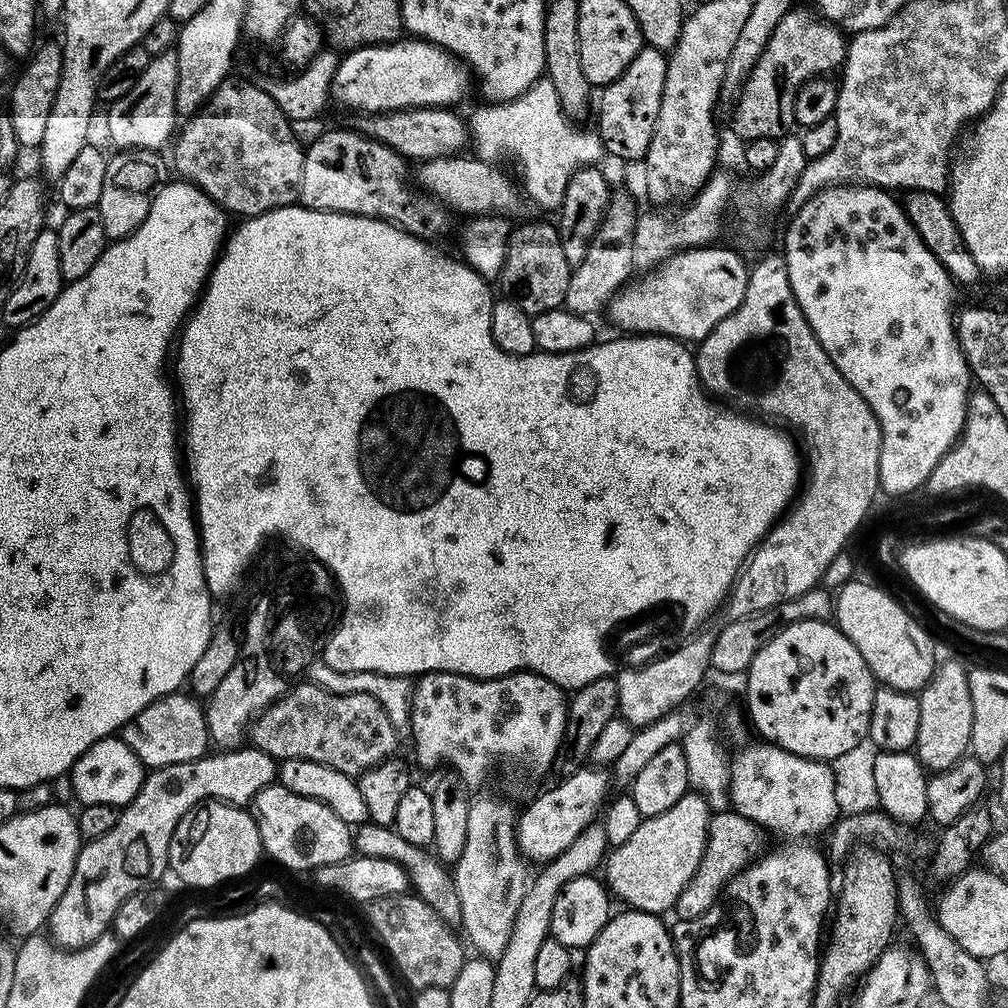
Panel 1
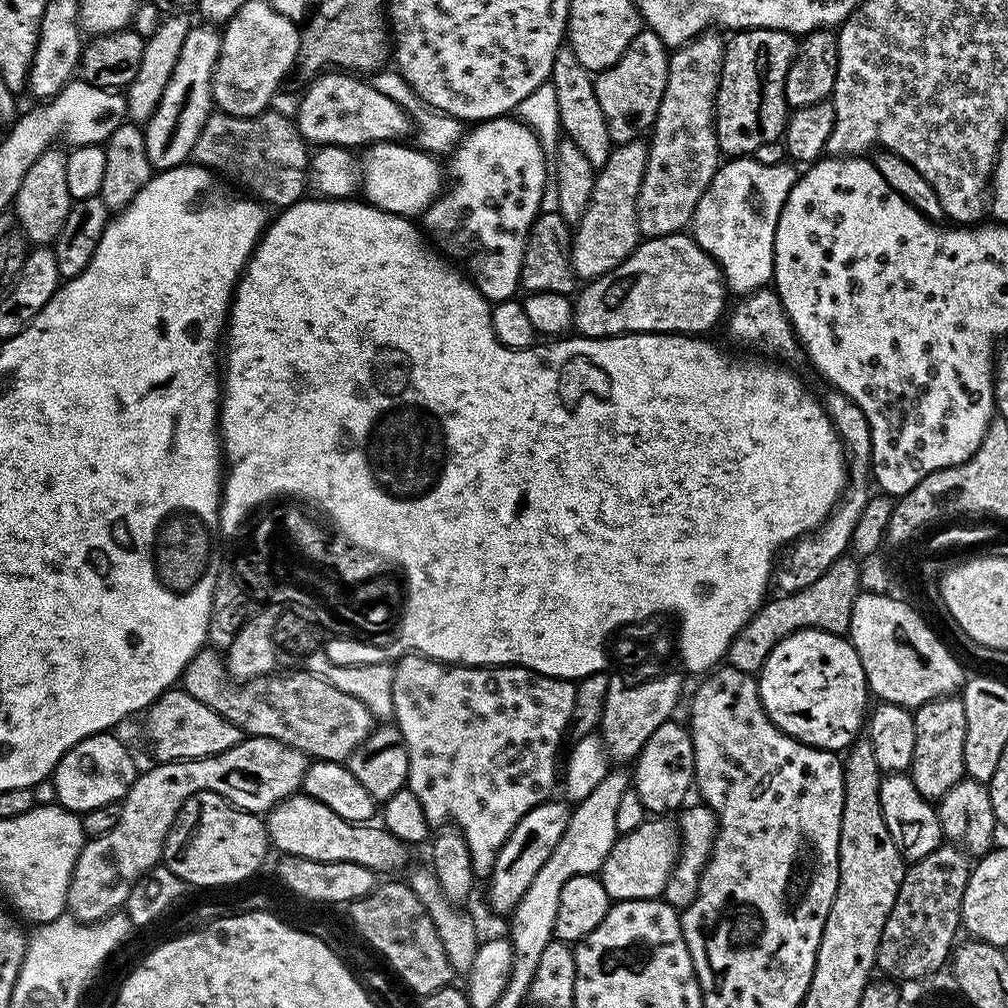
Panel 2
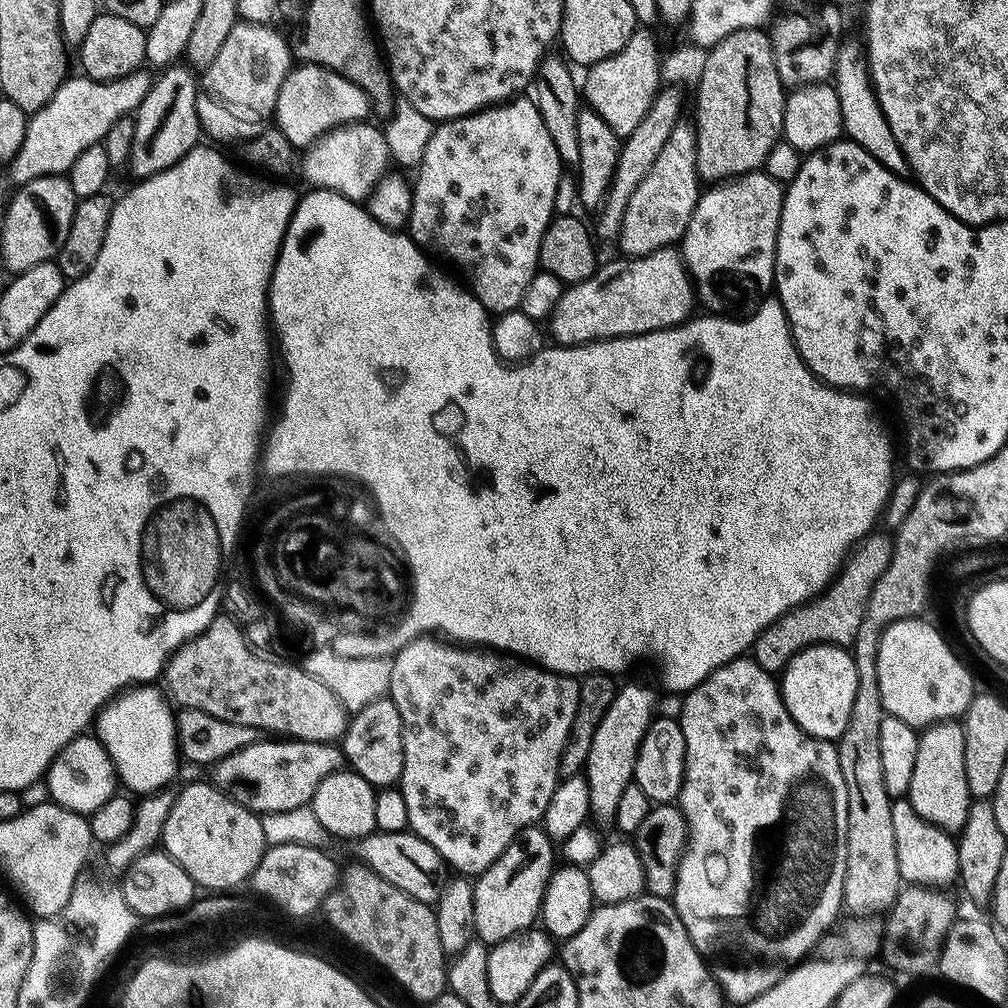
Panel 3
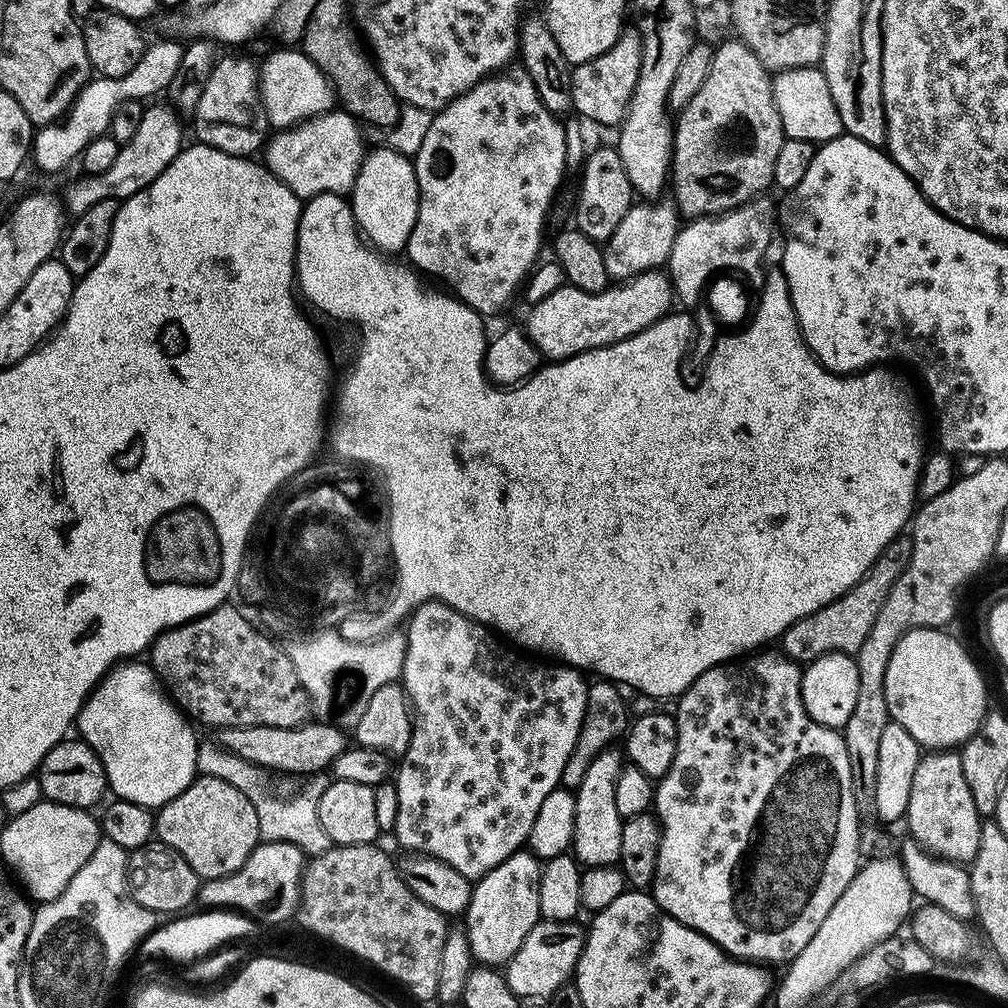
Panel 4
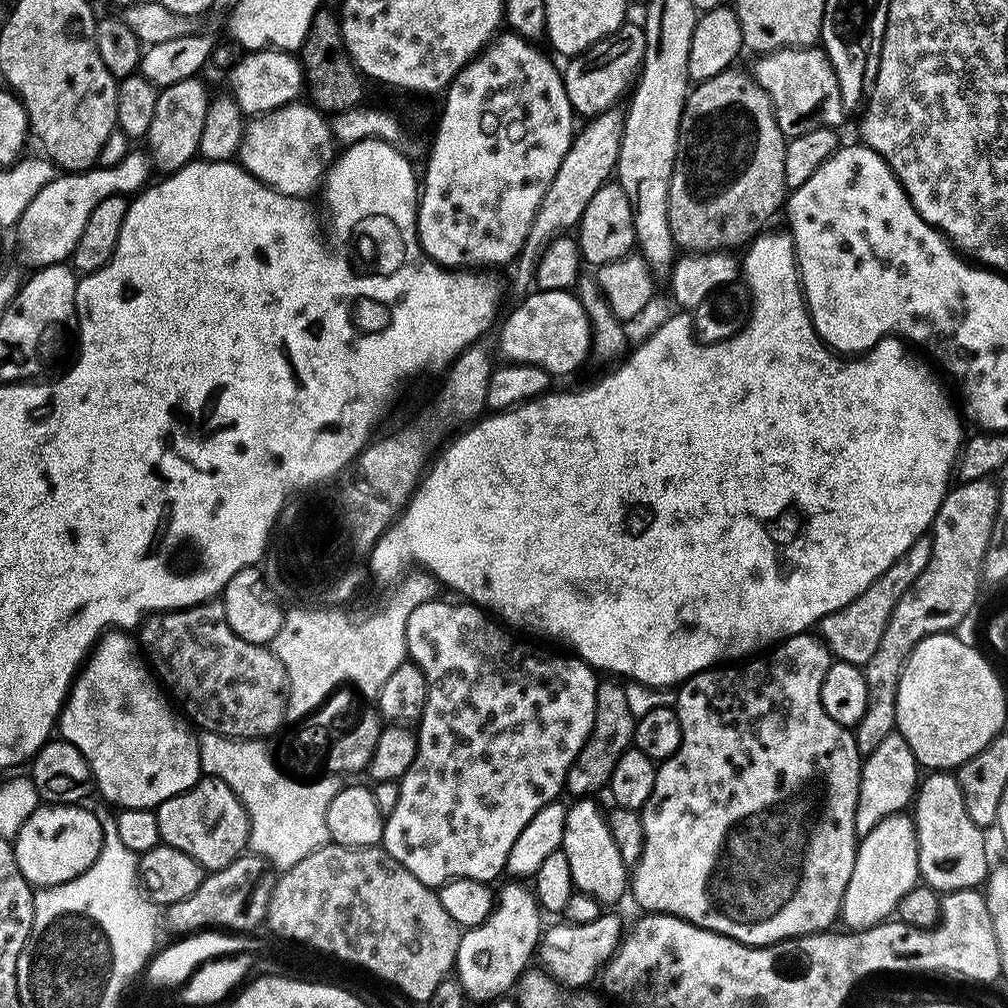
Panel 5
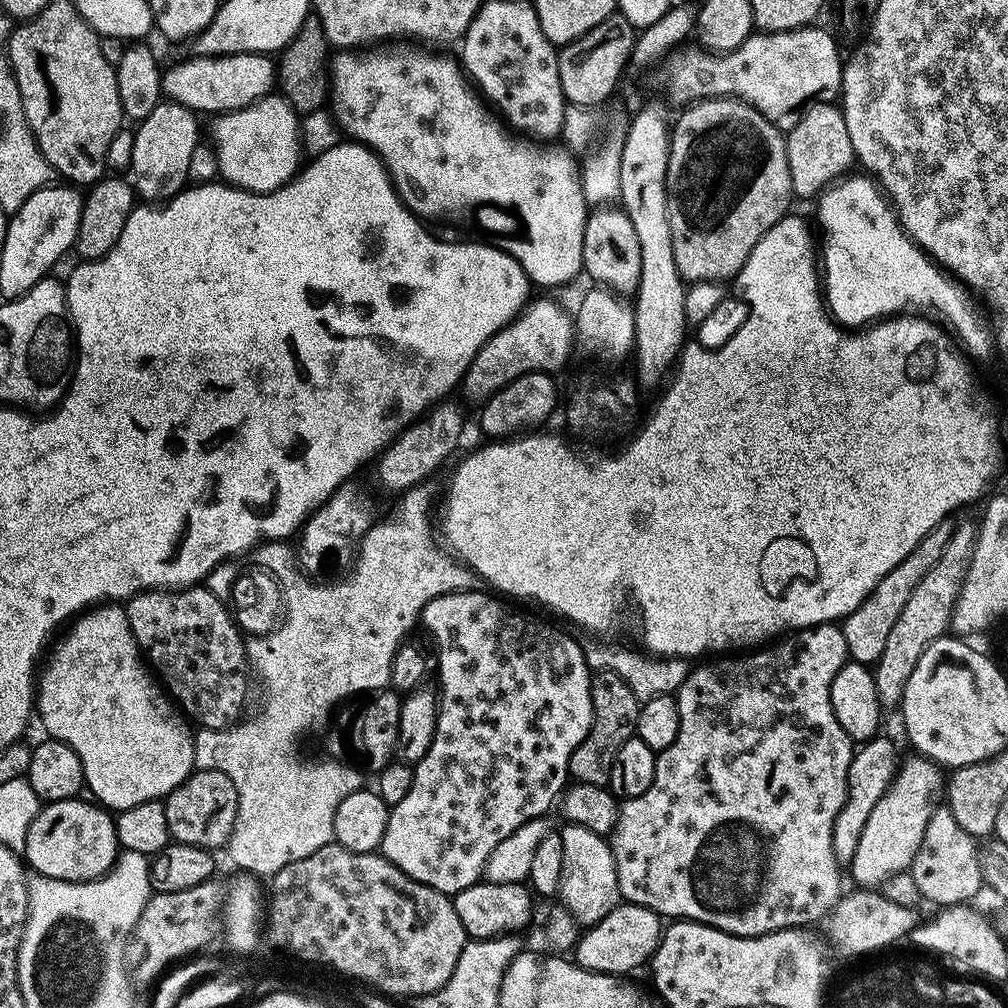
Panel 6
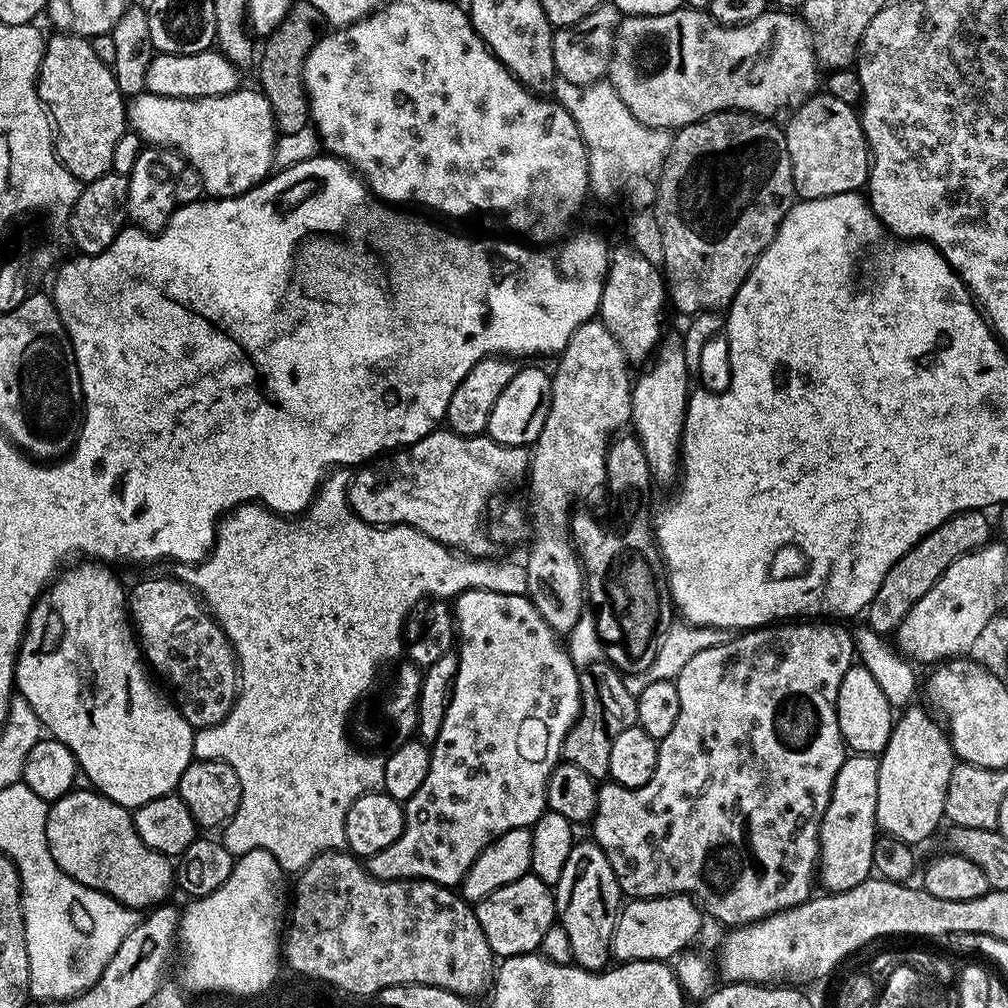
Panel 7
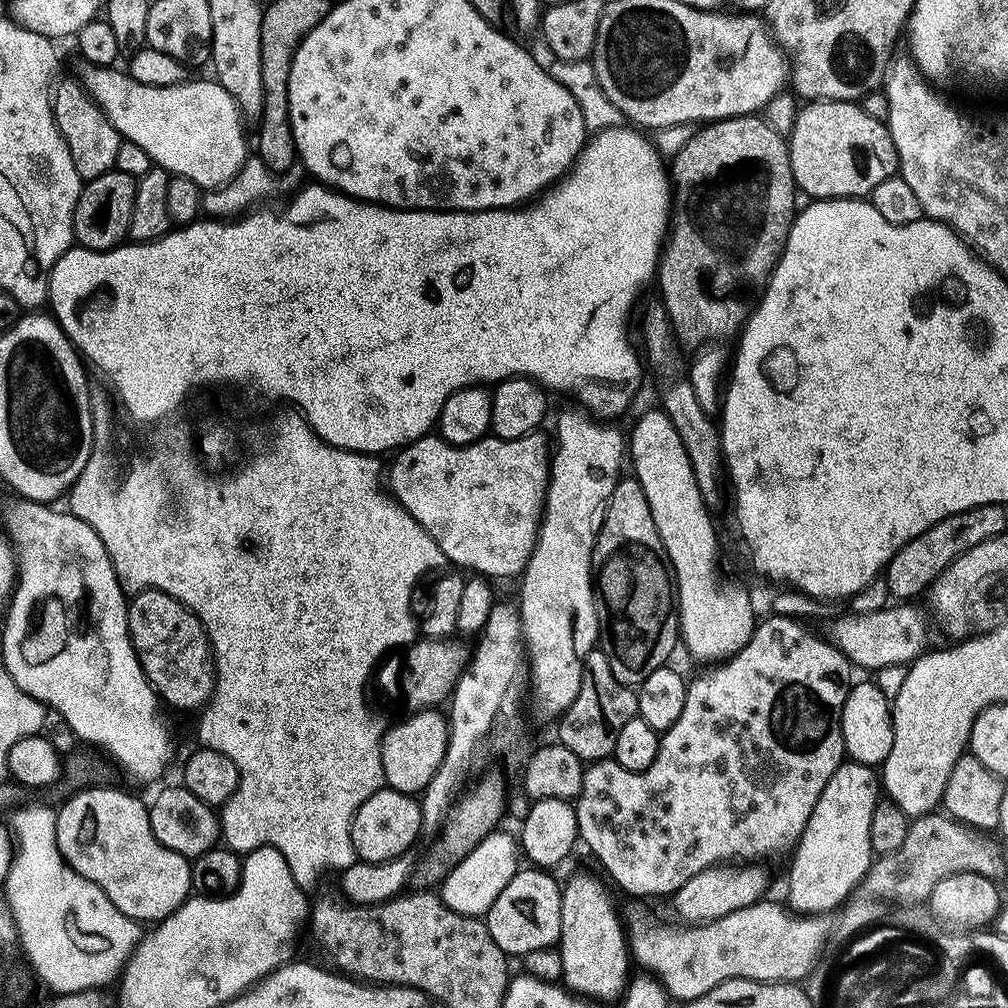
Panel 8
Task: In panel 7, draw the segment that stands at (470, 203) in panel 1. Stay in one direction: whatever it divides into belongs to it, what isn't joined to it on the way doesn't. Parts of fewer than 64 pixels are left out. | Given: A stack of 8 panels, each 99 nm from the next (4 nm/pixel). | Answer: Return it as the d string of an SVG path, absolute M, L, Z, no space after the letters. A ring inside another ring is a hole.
M239 88L230 95L200 99L172 99L143 92L133 97L126 109L131 131L151 147L175 150L181 155L183 161L200 174L204 194L211 199L241 196L271 173L278 131L274 125L271 104L259 89Z

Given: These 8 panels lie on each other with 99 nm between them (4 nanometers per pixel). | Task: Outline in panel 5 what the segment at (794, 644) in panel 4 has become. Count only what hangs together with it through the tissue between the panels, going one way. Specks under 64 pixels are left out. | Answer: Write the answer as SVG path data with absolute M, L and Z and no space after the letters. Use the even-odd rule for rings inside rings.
M925 534L920 536L902 558L898 558L890 565L854 602L850 602L845 608L839 608L836 612L826 614L818 625L818 635L828 645L829 652L837 661L845 664L863 666L870 662L874 650L878 650L878 642L882 642L882 634L886 630L886 622L890 622L890 614L894 614L894 606L910 590L910 586L926 570L926 566L932 557L932 538Z

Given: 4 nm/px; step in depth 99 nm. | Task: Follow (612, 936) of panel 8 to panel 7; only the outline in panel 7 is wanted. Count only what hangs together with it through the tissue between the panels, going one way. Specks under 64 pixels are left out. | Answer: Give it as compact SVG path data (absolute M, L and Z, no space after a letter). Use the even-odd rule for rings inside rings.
M591 839L573 843L554 895L558 922L566 930L566 938L570 938L573 961L581 968L603 969L610 960L610 941L622 907L622 893L606 854Z

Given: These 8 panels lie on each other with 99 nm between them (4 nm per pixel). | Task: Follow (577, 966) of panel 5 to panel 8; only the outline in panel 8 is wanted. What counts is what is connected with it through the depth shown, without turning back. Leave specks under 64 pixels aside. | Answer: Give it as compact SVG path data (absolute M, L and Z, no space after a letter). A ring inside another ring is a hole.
M725 862L715 868L707 868L690 882L686 882L671 897L672 908L681 916L685 925L708 924L712 920L722 918L734 910L742 910L746 906L756 904L765 899L768 888L768 872L760 862L748 862L741 866L736 862Z

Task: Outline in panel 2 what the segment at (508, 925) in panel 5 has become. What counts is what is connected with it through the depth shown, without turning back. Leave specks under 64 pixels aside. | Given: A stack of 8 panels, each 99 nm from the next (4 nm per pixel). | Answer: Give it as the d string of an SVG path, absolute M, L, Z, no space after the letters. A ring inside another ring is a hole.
M545 802L534 806L518 826L514 826L514 834L506 838L502 850L492 867L492 875L487 877L488 904L496 912L511 914L518 906L519 900L526 894L530 882L537 877L538 870L545 865L546 860L553 853L554 848L562 839L566 830L570 808L567 803L552 804Z

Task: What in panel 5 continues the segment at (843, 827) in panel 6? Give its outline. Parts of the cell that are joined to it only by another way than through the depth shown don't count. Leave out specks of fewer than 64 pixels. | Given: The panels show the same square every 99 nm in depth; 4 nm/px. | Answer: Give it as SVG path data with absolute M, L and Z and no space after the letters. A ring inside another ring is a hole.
M898 731L886 734L882 743L863 757L860 765L860 789L854 814L857 837L863 838L882 822L882 818L903 813L918 791L918 765L906 738ZM908 804L908 805L907 805ZM906 807L906 808L904 808Z

